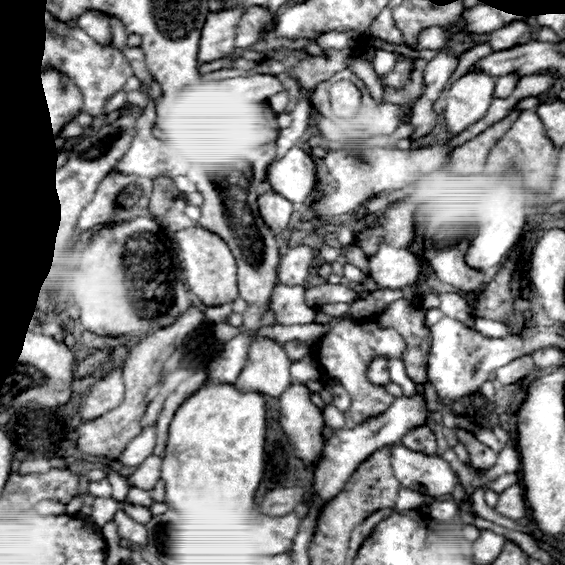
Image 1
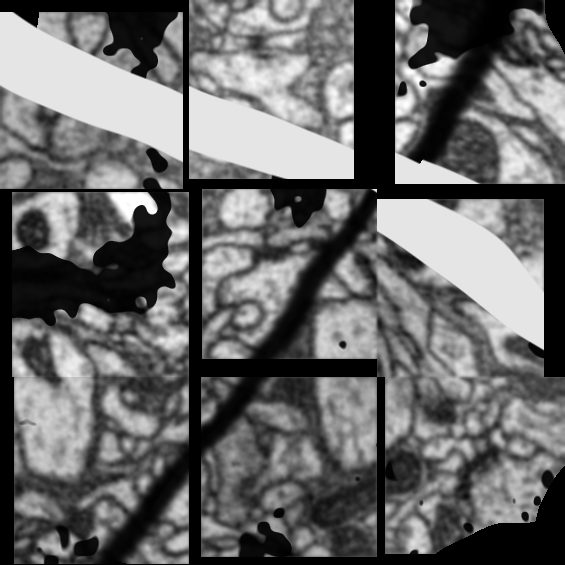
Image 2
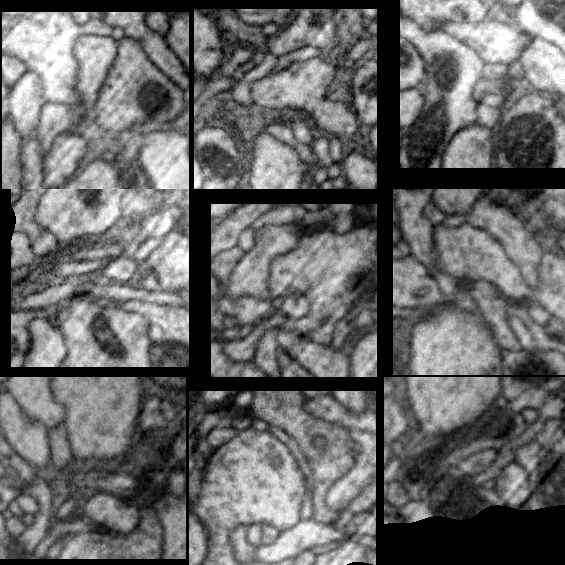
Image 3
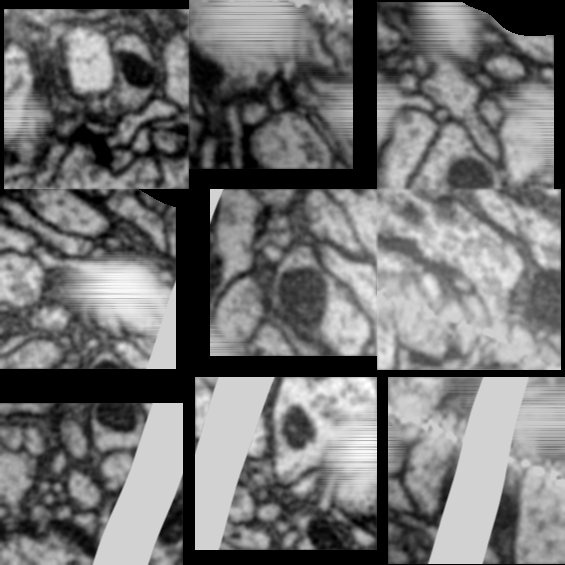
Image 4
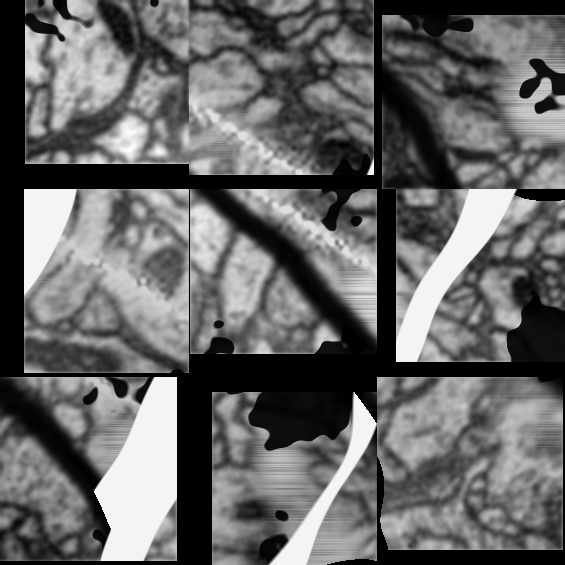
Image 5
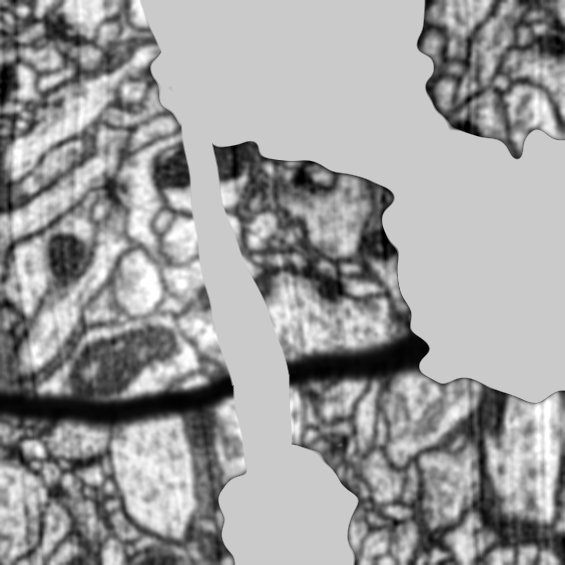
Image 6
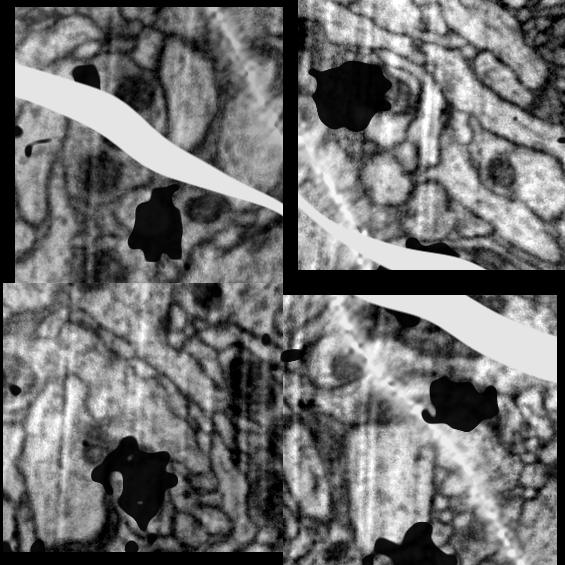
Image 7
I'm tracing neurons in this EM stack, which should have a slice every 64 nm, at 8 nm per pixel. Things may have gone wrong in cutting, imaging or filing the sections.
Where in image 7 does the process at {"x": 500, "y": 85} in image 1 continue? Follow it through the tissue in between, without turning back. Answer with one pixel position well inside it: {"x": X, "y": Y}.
{"x": 148, "y": 45}

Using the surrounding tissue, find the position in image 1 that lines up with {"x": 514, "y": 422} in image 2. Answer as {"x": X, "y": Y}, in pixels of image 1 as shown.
{"x": 63, "y": 480}

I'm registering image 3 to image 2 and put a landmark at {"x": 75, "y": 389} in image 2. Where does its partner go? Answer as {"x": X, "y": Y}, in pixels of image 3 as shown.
{"x": 129, "y": 351}

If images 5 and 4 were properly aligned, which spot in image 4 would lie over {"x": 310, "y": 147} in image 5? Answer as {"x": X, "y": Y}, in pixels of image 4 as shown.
{"x": 89, "y": 363}

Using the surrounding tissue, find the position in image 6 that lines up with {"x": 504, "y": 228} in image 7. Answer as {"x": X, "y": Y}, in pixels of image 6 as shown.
{"x": 75, "y": 316}

